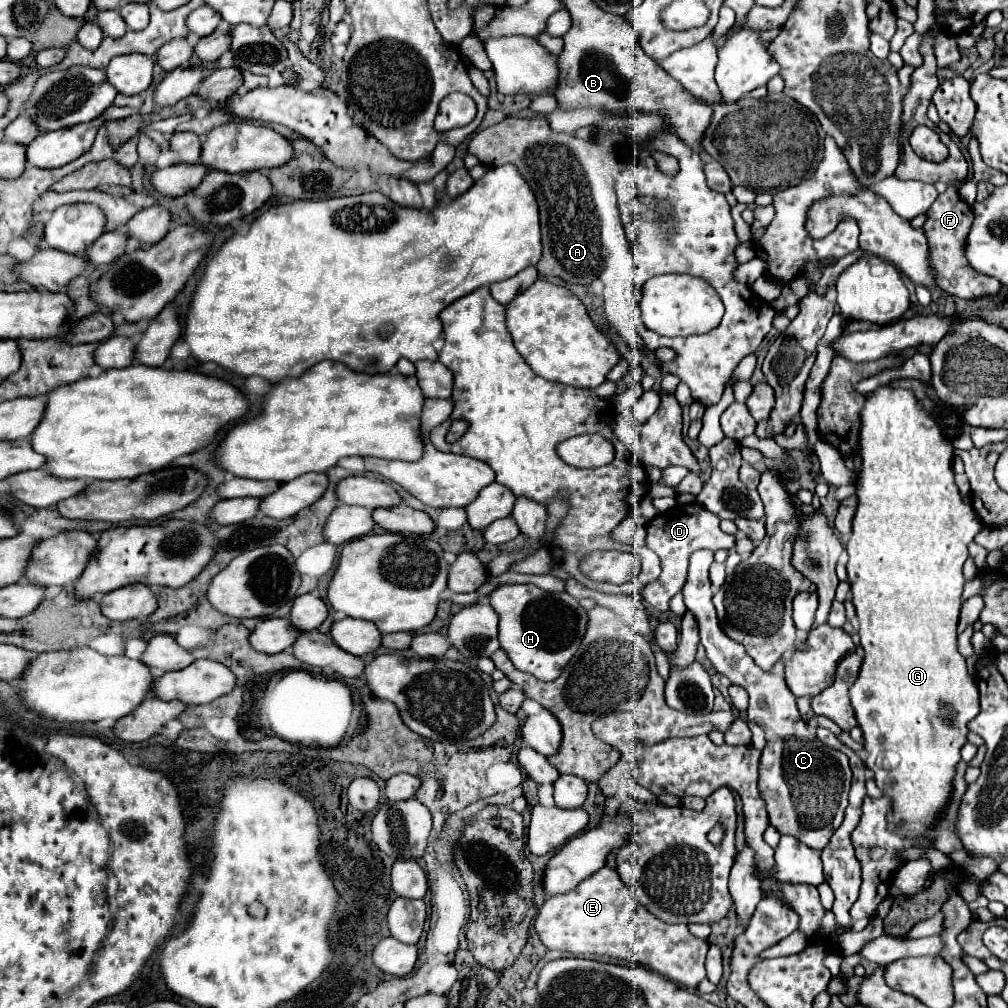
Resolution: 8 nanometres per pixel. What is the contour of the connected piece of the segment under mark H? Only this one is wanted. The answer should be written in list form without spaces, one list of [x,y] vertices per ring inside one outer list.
[[[504,584],[490,592],[488,602],[500,616],[498,640],[514,666],[538,680],[556,680],[586,632],[588,614],[578,600],[566,592],[540,590],[534,584]]]

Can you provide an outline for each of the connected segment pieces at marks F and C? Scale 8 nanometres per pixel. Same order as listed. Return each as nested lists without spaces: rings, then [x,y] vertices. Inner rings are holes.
[[[948,186],[948,190],[944,194],[940,194],[936,198],[936,202],[930,206],[928,222],[924,224],[924,232],[930,242],[932,266],[938,272],[938,278],[936,278],[938,286],[944,292],[954,294],[964,300],[978,300],[980,296],[994,296],[1002,290],[1002,284],[996,278],[972,270],[972,266],[966,260],[966,236],[970,232],[972,222],[974,222],[972,208],[960,198],[960,194],[956,192],[954,186]]]
[[[708,550],[692,554],[688,580],[682,590],[684,604],[698,622],[700,644],[706,648],[712,666],[732,684],[742,686],[750,694],[748,718],[756,722],[766,734],[766,746],[760,760],[760,794],[766,800],[770,824],[780,834],[790,834],[808,848],[822,850],[828,844],[832,832],[844,820],[844,810],[848,806],[848,792],[852,780],[848,758],[846,754],[824,746],[808,730],[796,708],[796,698],[784,682],[782,670],[780,674],[760,670],[746,654],[744,646],[726,636],[712,604],[714,594],[708,580],[708,568],[712,560],[714,554]]]

